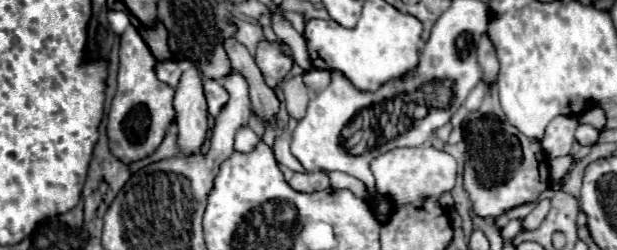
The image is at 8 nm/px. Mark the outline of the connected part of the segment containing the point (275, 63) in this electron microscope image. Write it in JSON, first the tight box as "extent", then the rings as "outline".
{"extent":[255,41,293,87],"outline":[[[261,41],[259,47],[257,47],[257,57],[255,57],[263,77],[265,77],[265,83],[269,87],[275,87],[275,85],[281,85],[283,77],[289,73],[291,65],[293,65],[293,59],[287,57],[279,45],[273,45],[269,41]]]}

